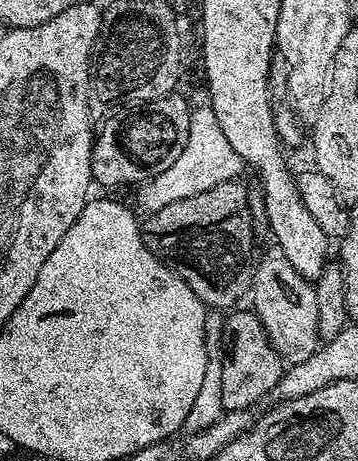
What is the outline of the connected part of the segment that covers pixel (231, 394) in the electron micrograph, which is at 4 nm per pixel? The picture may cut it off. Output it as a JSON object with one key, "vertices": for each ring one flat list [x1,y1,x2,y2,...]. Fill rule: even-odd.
{"vertices":[[238,308,223,320,223,407,234,413,244,409,252,410,262,400,268,398,270,391,279,383,283,372,283,362,273,346,257,314,248,308]]}

